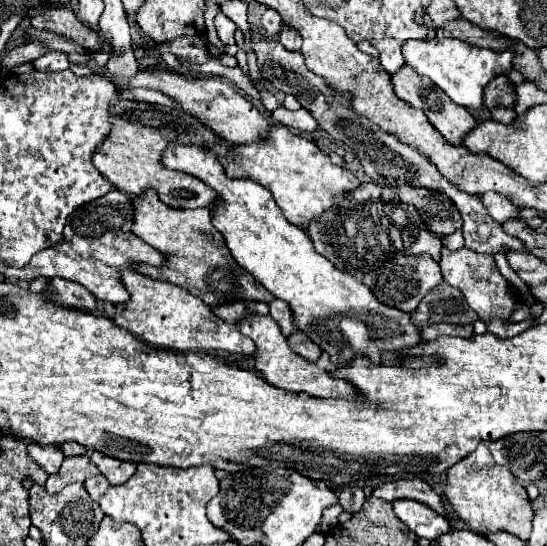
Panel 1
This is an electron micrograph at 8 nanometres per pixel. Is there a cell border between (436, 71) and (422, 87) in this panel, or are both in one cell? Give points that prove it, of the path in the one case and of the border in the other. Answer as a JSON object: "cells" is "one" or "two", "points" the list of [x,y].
{"cells":"two","points":[[406,65],[414,68],[415,72],[418,72],[420,75],[429,78],[455,104],[460,104],[470,110]]}

